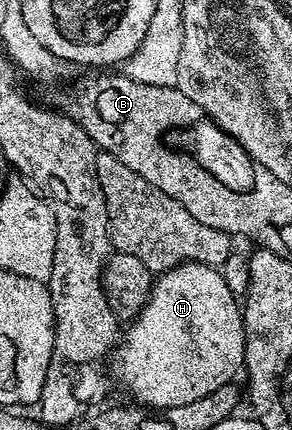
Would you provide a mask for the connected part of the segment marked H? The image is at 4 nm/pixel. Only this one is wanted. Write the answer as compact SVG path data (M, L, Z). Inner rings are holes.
M180 263L170 271L163 271L153 280L150 288L148 301L142 307L137 319L125 328L120 342L116 347L116 356L118 355L118 375L122 378L122 383L135 395L139 404L145 405L151 409L161 409L163 407L175 407L176 405L188 405L188 401L200 401L200 397L208 397L216 389L220 389L224 384L231 382L235 378L234 374L241 372L244 367L246 357L246 334L242 325L242 308L239 300L224 285L224 277L218 267L210 267L207 263Z

